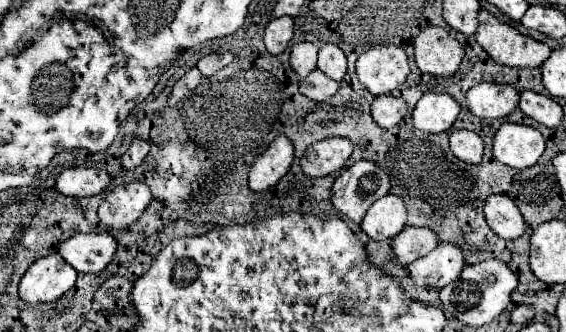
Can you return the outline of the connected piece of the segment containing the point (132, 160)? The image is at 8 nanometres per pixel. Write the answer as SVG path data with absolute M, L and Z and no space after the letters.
M135 139L129 147L129 151L121 157L121 163L123 163L125 169L135 169L143 163L147 153L149 153L149 143L143 141L143 139Z

